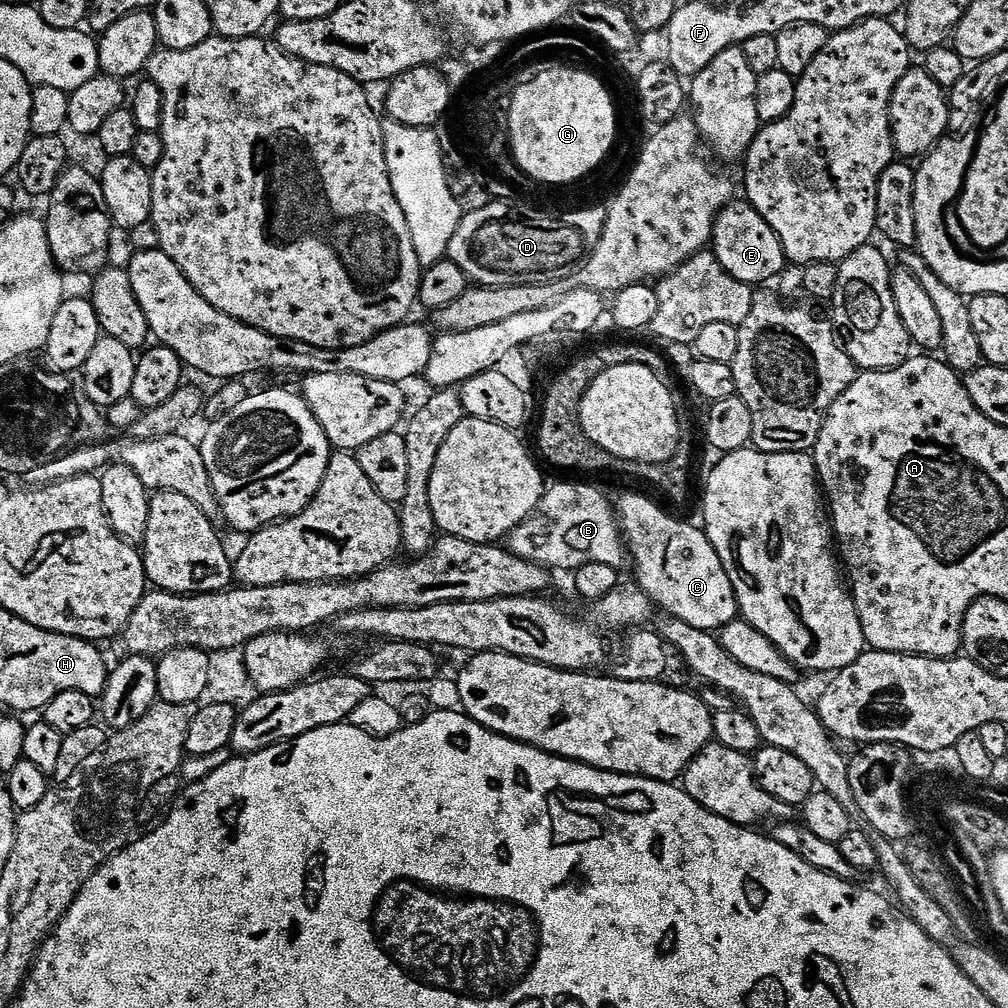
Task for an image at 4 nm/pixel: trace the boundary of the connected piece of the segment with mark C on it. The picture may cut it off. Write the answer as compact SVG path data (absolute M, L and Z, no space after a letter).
M636 492L626 493L620 501L617 499L614 511L631 567L636 567L635 583L661 613L682 618L682 622L690 622L690 626L713 634L737 619L734 586L703 527L696 525L695 528L684 520L675 520L654 501Z

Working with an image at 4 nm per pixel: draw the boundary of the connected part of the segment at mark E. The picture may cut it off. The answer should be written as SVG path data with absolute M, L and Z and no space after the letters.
M744 198L733 199L716 215L710 251L716 255L726 274L738 278L738 282L743 284L767 285L764 284L767 280L775 281L786 267L778 234L774 234L766 218L762 218L762 214L758 214L758 210L754 210Z

